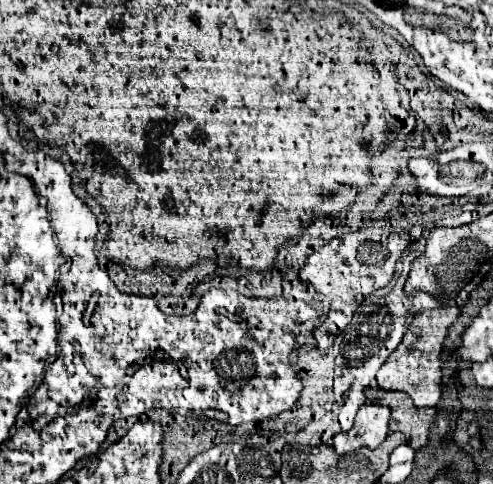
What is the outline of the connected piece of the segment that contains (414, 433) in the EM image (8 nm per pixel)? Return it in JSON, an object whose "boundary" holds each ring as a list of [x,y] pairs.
{"boundary":[[[367,388],[365,396],[371,404],[383,404],[391,408],[391,430],[405,434],[409,444],[421,446],[427,442],[435,408],[415,408],[407,394],[387,392],[381,388]]]}

